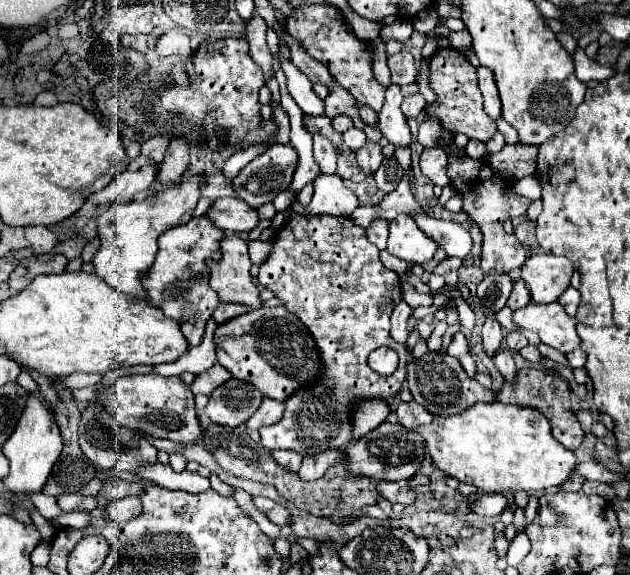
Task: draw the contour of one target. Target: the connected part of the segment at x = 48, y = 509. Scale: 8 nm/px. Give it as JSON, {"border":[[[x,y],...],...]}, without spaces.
{"border":[[[38,493],[38,495],[30,495],[30,499],[34,499],[34,505],[36,509],[46,517],[46,519],[54,519],[62,513],[62,509],[58,507],[56,499],[54,497],[48,497],[44,493]]]}

